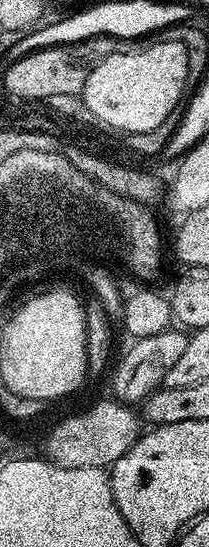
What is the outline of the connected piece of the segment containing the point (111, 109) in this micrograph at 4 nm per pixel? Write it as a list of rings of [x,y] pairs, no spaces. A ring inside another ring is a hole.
[[[180,41],[147,43],[147,47],[139,46],[128,53],[112,53],[93,64],[85,72],[84,82],[80,87],[80,98],[86,102],[86,108],[90,110],[91,116],[110,127],[115,127],[119,133],[148,134],[156,130],[162,122],[178,111],[178,102],[181,101],[182,95],[184,99],[187,94],[188,49]]]

